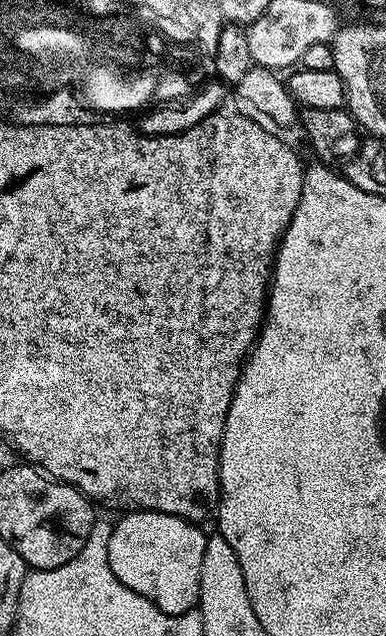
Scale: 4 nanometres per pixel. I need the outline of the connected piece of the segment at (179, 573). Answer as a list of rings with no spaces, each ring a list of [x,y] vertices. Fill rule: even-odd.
[[[132,510],[117,525],[108,539],[109,572],[124,586],[143,595],[165,614],[185,614],[198,604],[201,590],[203,553],[207,535],[194,522],[153,510]]]

